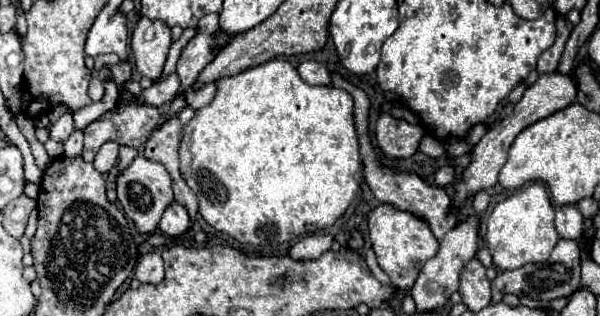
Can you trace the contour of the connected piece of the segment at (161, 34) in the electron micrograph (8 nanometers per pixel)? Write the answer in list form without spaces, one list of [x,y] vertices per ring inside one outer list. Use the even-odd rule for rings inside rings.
[[[141,18],[137,22],[137,28],[131,38],[131,48],[135,54],[135,66],[141,76],[147,76],[151,80],[157,80],[163,72],[163,64],[167,60],[167,50],[171,46],[171,30],[167,24],[159,20],[149,20]],[[151,28],[155,30],[151,40],[145,40],[145,30]]]

